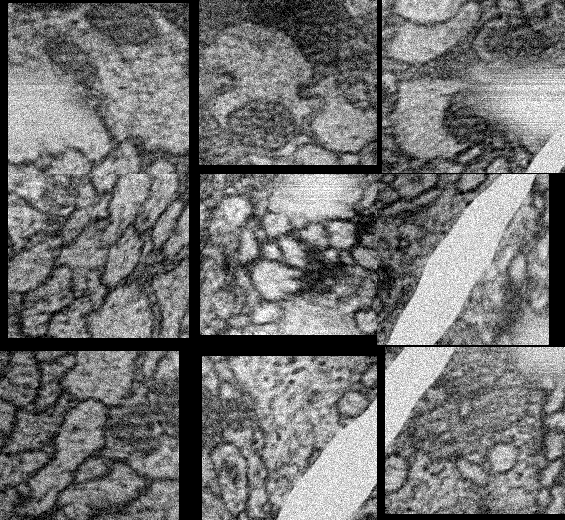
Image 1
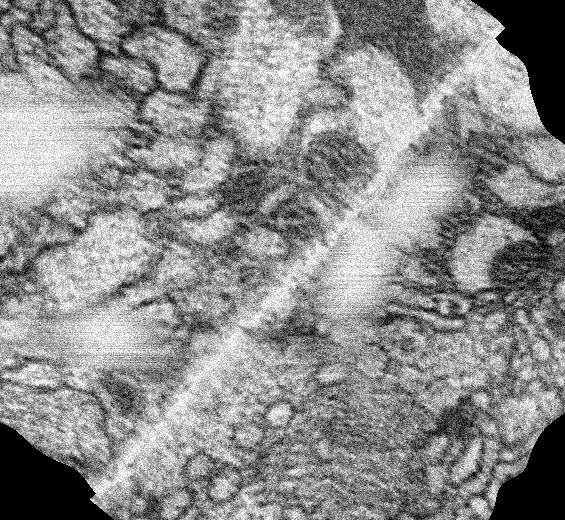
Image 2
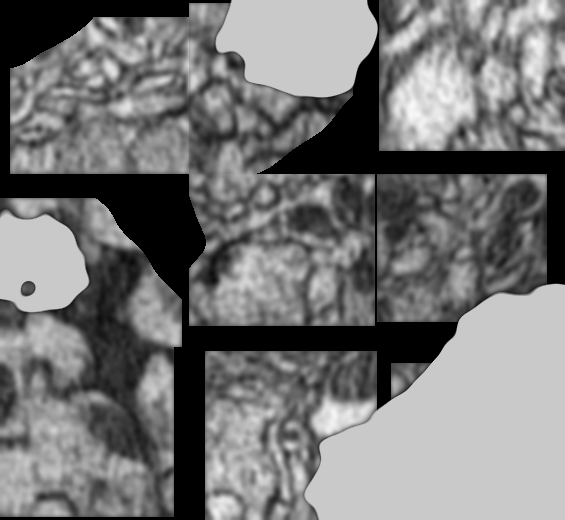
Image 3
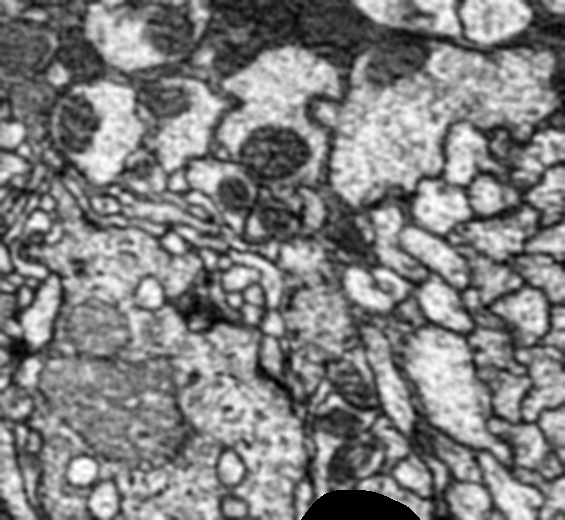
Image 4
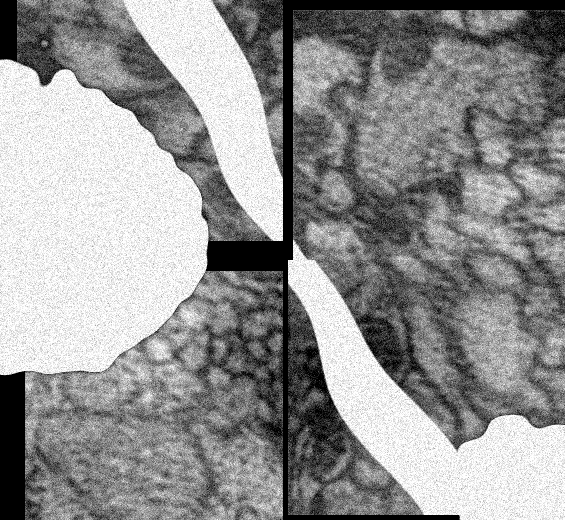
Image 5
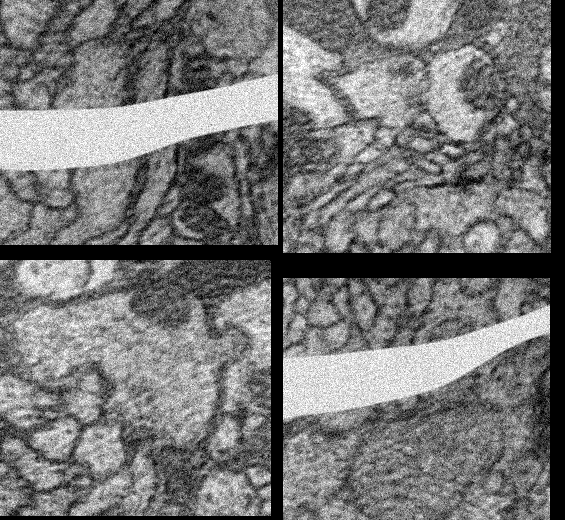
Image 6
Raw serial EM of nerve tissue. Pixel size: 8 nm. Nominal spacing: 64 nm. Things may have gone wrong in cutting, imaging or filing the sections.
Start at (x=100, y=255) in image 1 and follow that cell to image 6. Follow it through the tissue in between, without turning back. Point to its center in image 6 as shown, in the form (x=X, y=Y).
(x=51, y=509)

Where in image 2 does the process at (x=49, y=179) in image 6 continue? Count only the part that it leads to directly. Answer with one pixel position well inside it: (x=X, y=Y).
(x=23, y=255)

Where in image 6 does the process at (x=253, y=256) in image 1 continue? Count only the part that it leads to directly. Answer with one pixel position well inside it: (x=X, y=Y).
(x=257, y=476)

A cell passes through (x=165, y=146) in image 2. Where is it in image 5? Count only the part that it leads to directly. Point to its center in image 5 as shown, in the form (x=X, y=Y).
(x=504, y=241)

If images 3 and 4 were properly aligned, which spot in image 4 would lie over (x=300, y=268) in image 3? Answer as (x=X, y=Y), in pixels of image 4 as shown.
(x=389, y=490)

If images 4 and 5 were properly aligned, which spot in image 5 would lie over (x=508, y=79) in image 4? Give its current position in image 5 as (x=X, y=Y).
(x=509, y=64)

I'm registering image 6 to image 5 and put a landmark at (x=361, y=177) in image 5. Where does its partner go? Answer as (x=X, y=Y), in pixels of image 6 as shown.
(x=205, y=420)

